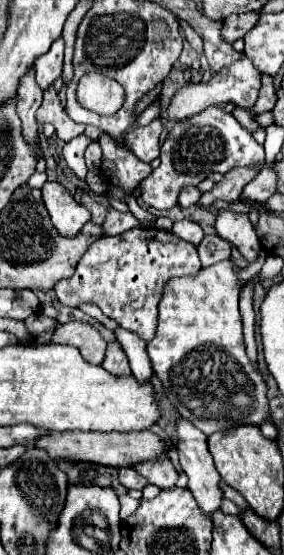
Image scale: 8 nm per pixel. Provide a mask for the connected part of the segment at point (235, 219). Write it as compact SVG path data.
M221 208L217 212L217 218L215 218L213 228L215 228L215 232L221 238L225 238L233 246L237 246L239 252L249 262L255 262L257 260L257 254L261 250L261 244L259 244L257 232L255 232L255 228L253 228L253 224L251 224L251 220L249 220L247 214Z

